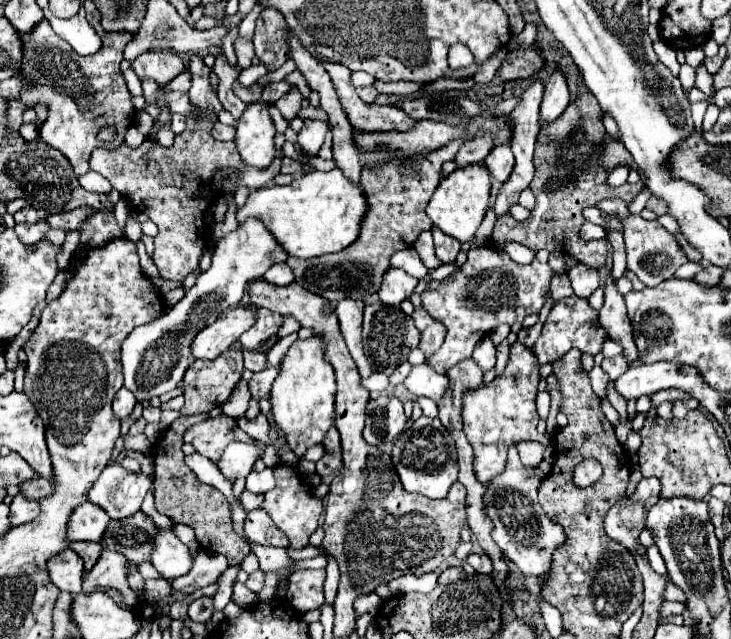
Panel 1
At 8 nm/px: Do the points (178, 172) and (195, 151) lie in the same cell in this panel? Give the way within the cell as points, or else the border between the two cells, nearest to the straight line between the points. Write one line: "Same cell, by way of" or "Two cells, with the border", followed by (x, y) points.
Same cell, by way of (190, 163)

